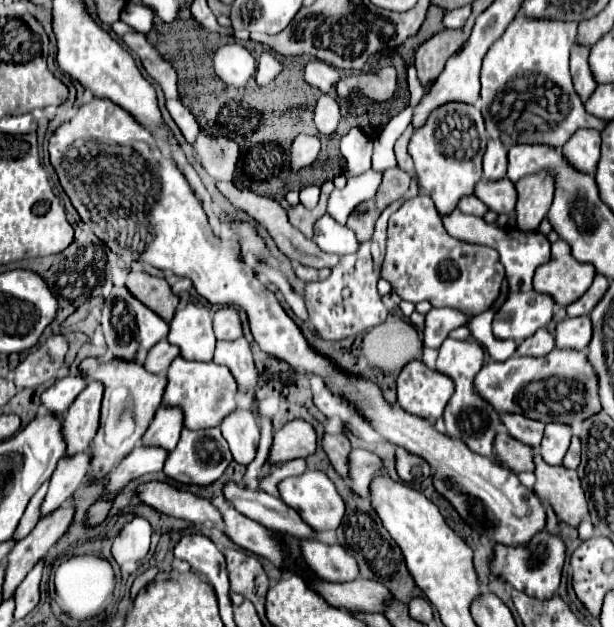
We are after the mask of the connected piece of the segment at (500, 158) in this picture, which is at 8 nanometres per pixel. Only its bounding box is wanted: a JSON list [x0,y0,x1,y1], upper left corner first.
[483,140,507,180]

